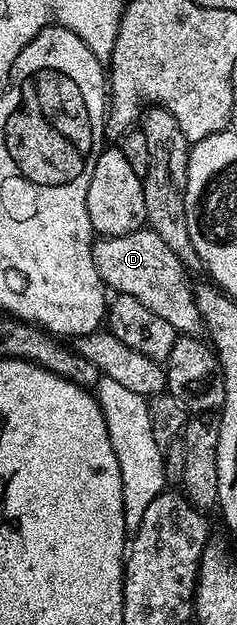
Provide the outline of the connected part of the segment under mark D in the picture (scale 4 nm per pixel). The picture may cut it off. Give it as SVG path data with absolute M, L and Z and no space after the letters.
M142 227L127 235L118 237L101 237L93 242L93 262L95 271L99 271L101 282L114 294L131 295L131 299L139 299L143 307L155 311L162 319L167 319L178 334L197 335L202 332L203 322L199 315L199 307L194 286L189 286L190 274L184 265L155 235L155 231Z

